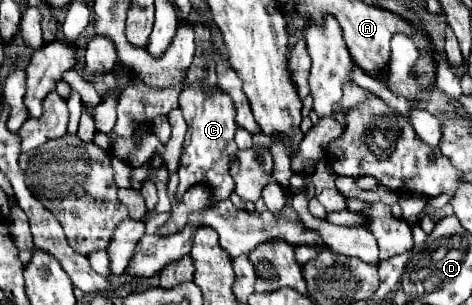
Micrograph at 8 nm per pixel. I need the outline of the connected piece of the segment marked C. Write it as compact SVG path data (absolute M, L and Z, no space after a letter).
M201 83L185 85L185 89L179 95L179 107L183 111L183 117L189 125L183 153L179 157L179 185L175 191L175 197L183 197L183 193L193 185L205 185L211 189L211 201L223 201L227 199L233 189L233 177L229 173L229 153L237 151L235 145L235 107L229 95L225 95L219 89L203 89Z

